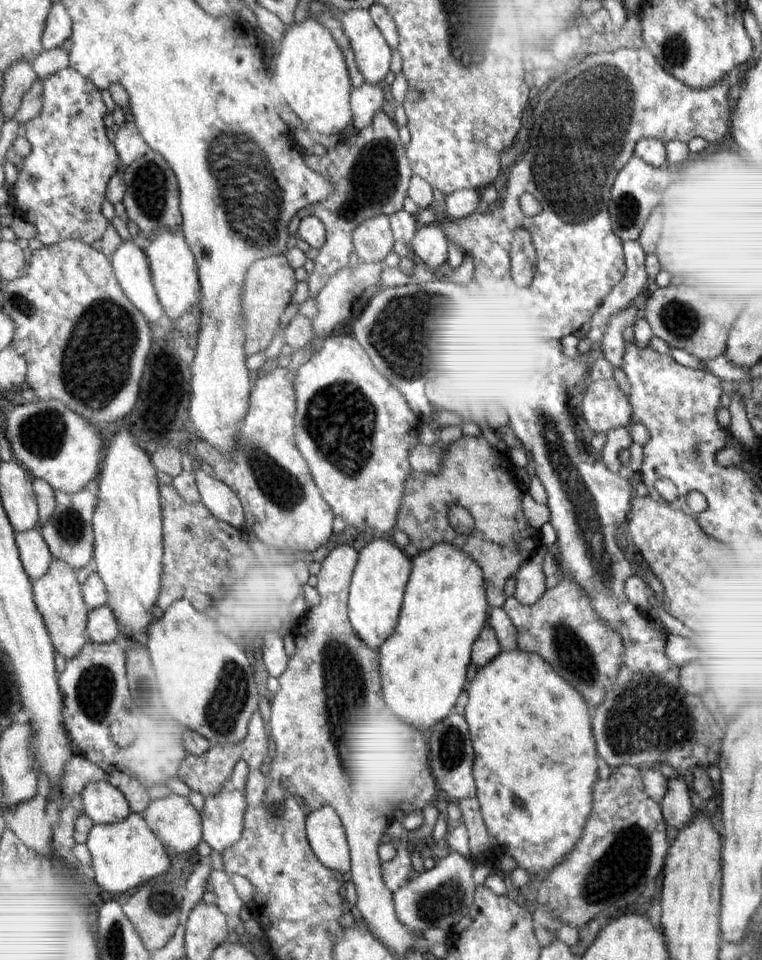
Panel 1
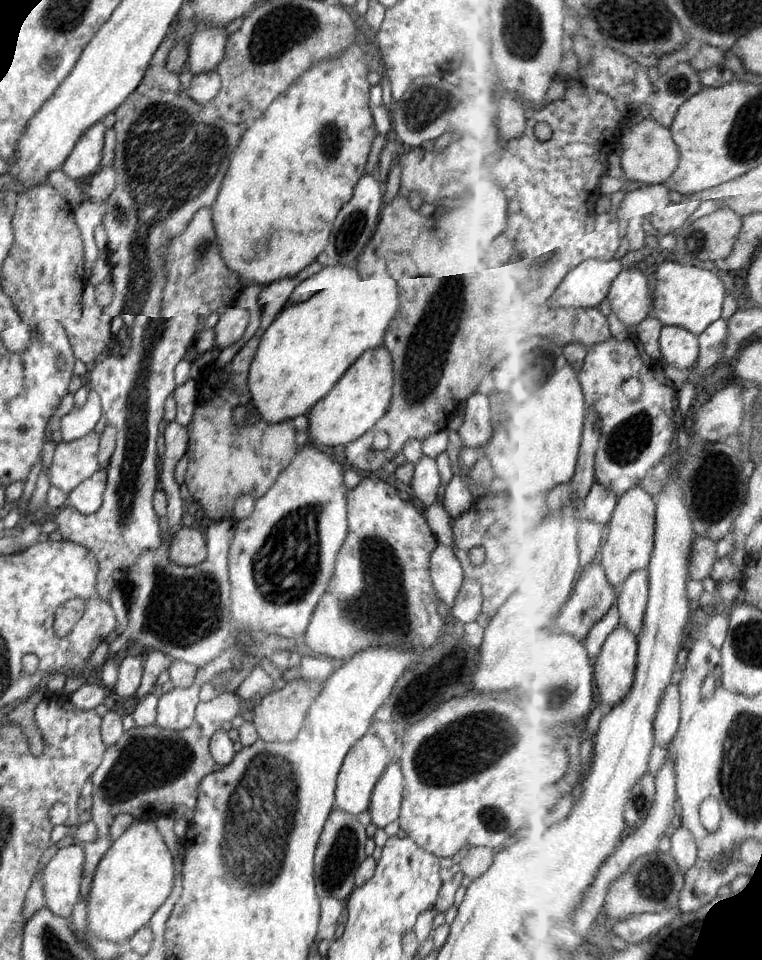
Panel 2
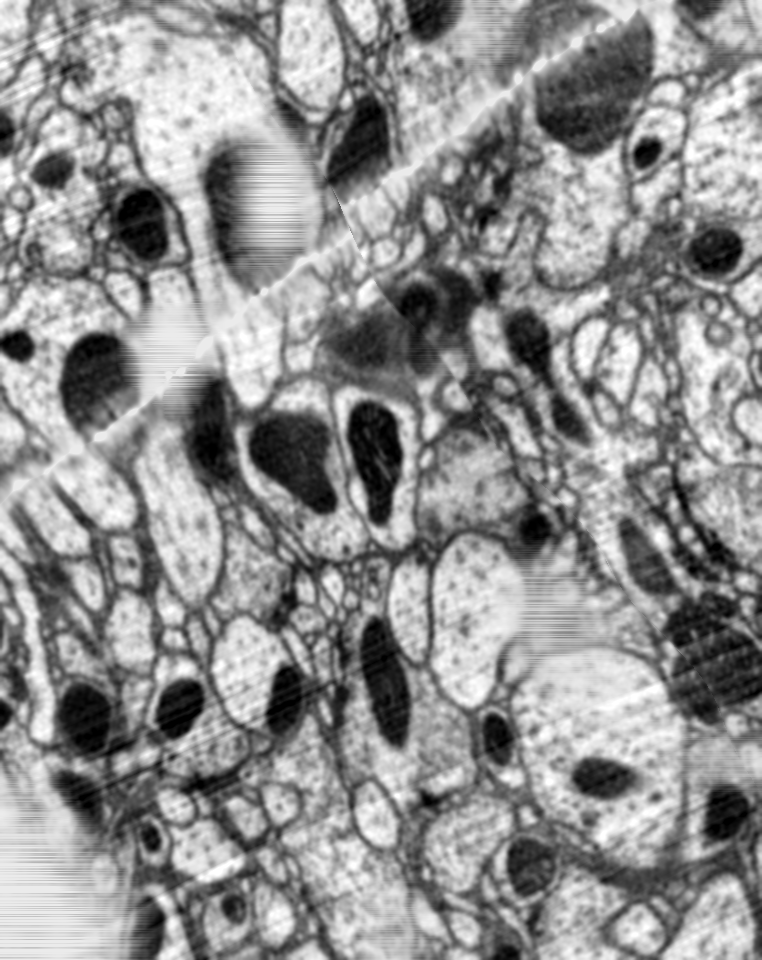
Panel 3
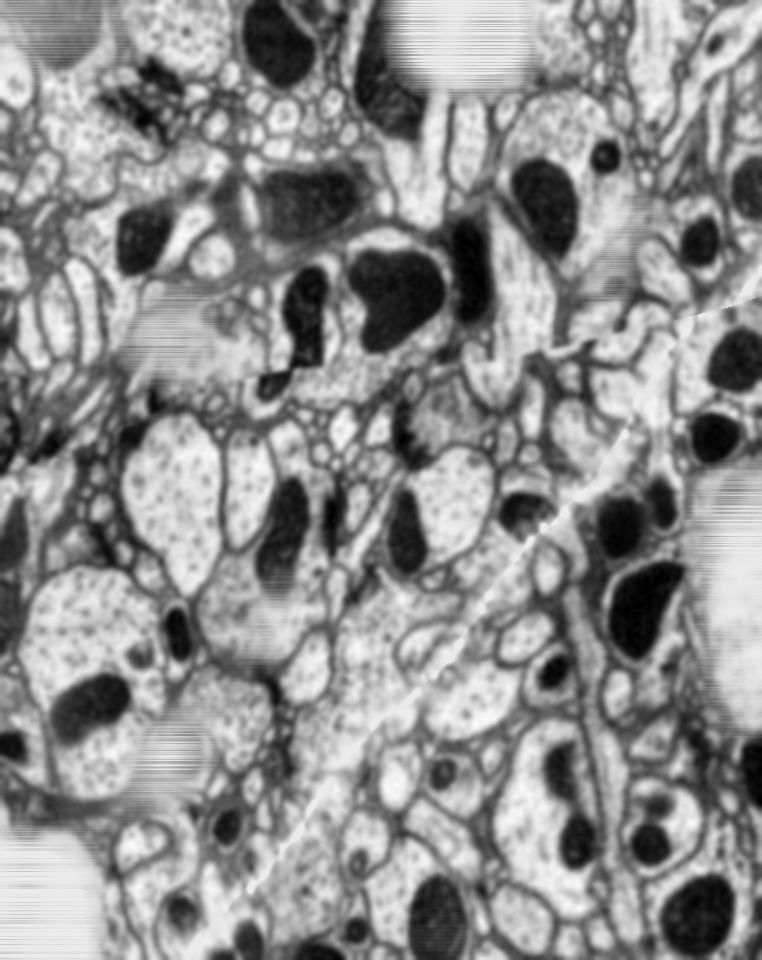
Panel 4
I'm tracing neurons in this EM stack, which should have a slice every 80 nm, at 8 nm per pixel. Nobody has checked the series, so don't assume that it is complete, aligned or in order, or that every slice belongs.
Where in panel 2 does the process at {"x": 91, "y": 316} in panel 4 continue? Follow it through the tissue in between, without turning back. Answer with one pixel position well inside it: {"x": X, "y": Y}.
{"x": 84, "y": 497}

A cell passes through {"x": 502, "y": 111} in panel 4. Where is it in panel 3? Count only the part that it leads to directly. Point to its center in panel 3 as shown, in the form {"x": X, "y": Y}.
{"x": 127, "y": 291}

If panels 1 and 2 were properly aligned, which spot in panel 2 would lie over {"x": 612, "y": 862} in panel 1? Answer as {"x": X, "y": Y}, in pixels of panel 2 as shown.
{"x": 288, "y": 43}

